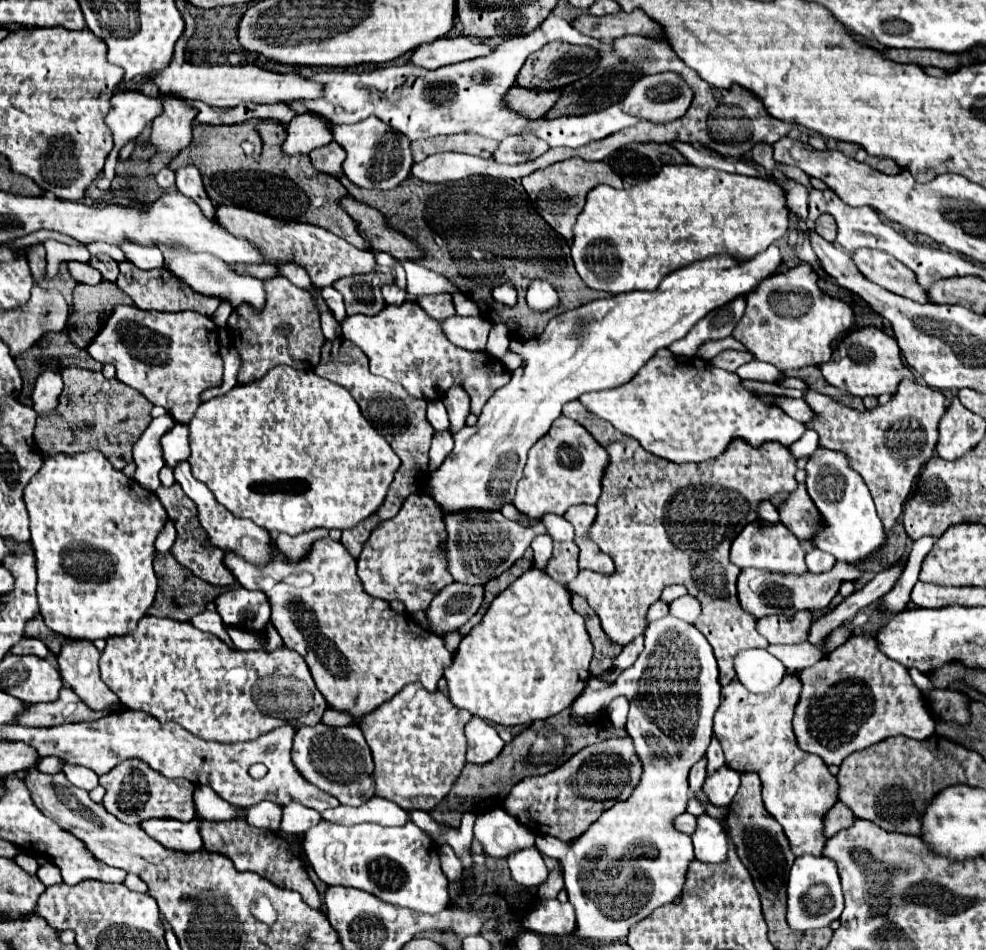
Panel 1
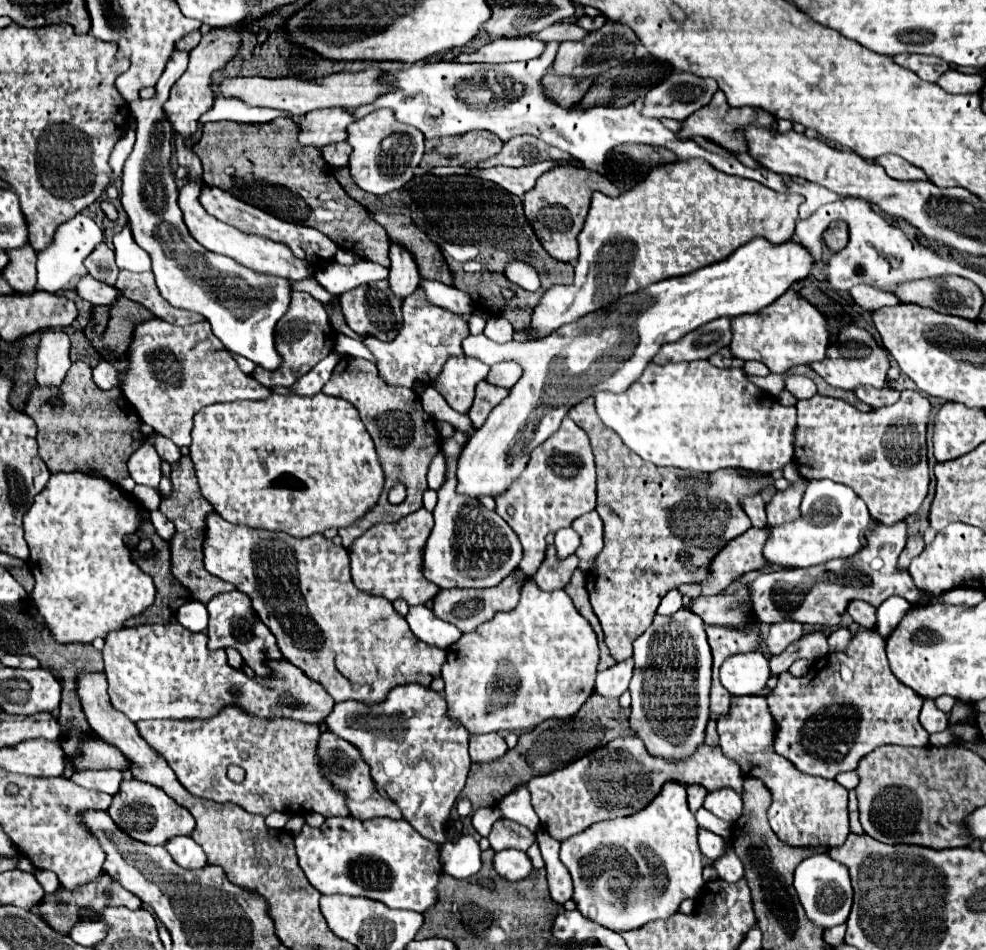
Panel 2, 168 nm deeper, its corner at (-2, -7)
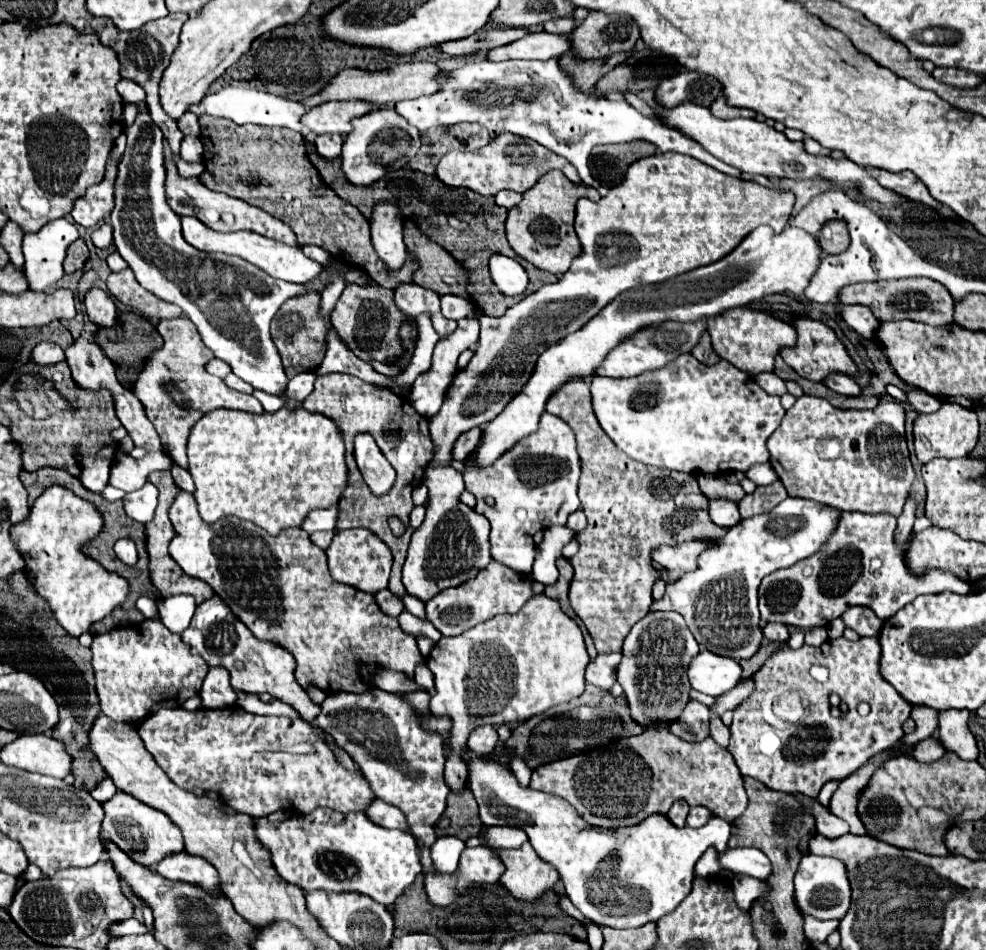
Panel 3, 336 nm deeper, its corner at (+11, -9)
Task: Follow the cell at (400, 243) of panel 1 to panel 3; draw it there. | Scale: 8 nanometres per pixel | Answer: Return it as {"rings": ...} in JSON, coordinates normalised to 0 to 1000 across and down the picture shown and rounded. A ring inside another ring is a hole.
{"rings":[[[410,232],[410,257],[418,269],[424,272],[426,280],[420,286],[418,295],[430,303],[436,303],[450,309],[473,312],[473,284],[442,255],[434,253],[422,236],[416,238],[416,232]]]}

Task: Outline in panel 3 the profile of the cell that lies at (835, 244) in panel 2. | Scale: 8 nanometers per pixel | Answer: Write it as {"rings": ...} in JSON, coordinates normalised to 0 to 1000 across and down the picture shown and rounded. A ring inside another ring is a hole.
{"rings":[[[842,232],[834,238],[830,255],[838,267],[852,267],[860,261],[860,242],[854,232]]]}

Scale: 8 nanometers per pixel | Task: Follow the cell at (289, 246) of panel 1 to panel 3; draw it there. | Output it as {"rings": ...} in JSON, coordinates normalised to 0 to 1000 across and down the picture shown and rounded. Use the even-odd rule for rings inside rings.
{"rings":[[[174,168],[168,171],[168,208],[172,219],[181,225],[181,227],[199,227],[201,232],[205,232],[211,240],[221,242],[221,244],[239,244],[239,242],[254,242],[254,244],[262,244],[270,251],[276,253],[284,253],[292,259],[302,259],[300,255],[300,246],[296,244],[294,238],[290,238],[288,234],[284,234],[282,229],[274,227],[272,223],[249,215],[247,211],[223,204],[223,202],[215,202],[209,196],[205,196],[201,192],[201,187],[183,187],[178,181],[178,173]]]}

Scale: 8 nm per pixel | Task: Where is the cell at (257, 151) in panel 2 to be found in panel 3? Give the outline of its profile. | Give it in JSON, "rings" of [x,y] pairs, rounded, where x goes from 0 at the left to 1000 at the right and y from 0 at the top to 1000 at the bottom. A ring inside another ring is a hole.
{"rings":[[[205,122],[203,147],[207,152],[209,179],[201,189],[209,198],[243,208],[270,221],[288,236],[292,234],[300,244],[304,259],[320,257],[343,276],[369,282],[375,293],[389,303],[402,303],[406,297],[418,297],[418,286],[424,282],[422,272],[416,269],[416,276],[410,278],[406,286],[389,286],[389,278],[385,278],[385,272],[375,257],[373,232],[363,223],[363,219],[349,213],[335,196],[329,194],[323,179],[312,168],[308,143],[304,139],[256,131],[241,133],[233,126]]]}

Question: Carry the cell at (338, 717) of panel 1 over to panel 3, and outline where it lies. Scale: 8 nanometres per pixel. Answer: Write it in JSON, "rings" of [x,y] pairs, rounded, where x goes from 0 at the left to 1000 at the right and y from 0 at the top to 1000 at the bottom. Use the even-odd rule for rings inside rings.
{"rings":[[[385,724],[369,731],[339,728],[331,733],[320,762],[357,796],[381,840],[410,855],[416,878],[438,891],[440,867],[452,851],[456,829],[450,821],[450,777],[430,766],[430,758],[436,754],[434,741],[436,731],[430,726],[414,731],[396,731]]]}

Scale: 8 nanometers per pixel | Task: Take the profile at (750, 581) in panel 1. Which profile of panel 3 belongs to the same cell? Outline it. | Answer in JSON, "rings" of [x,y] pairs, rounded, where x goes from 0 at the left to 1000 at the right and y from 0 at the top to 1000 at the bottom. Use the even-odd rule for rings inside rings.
{"rings":[[[856,539],[848,564],[828,585],[787,600],[773,611],[769,619],[773,657],[791,655],[813,663],[840,659],[860,638],[880,638],[892,653],[899,653],[935,625],[953,625],[957,621],[968,625],[984,623],[984,615],[961,606],[961,602],[927,606],[917,594],[917,577],[909,577],[907,573],[907,556],[909,545],[901,541],[880,543],[874,539]]]}

